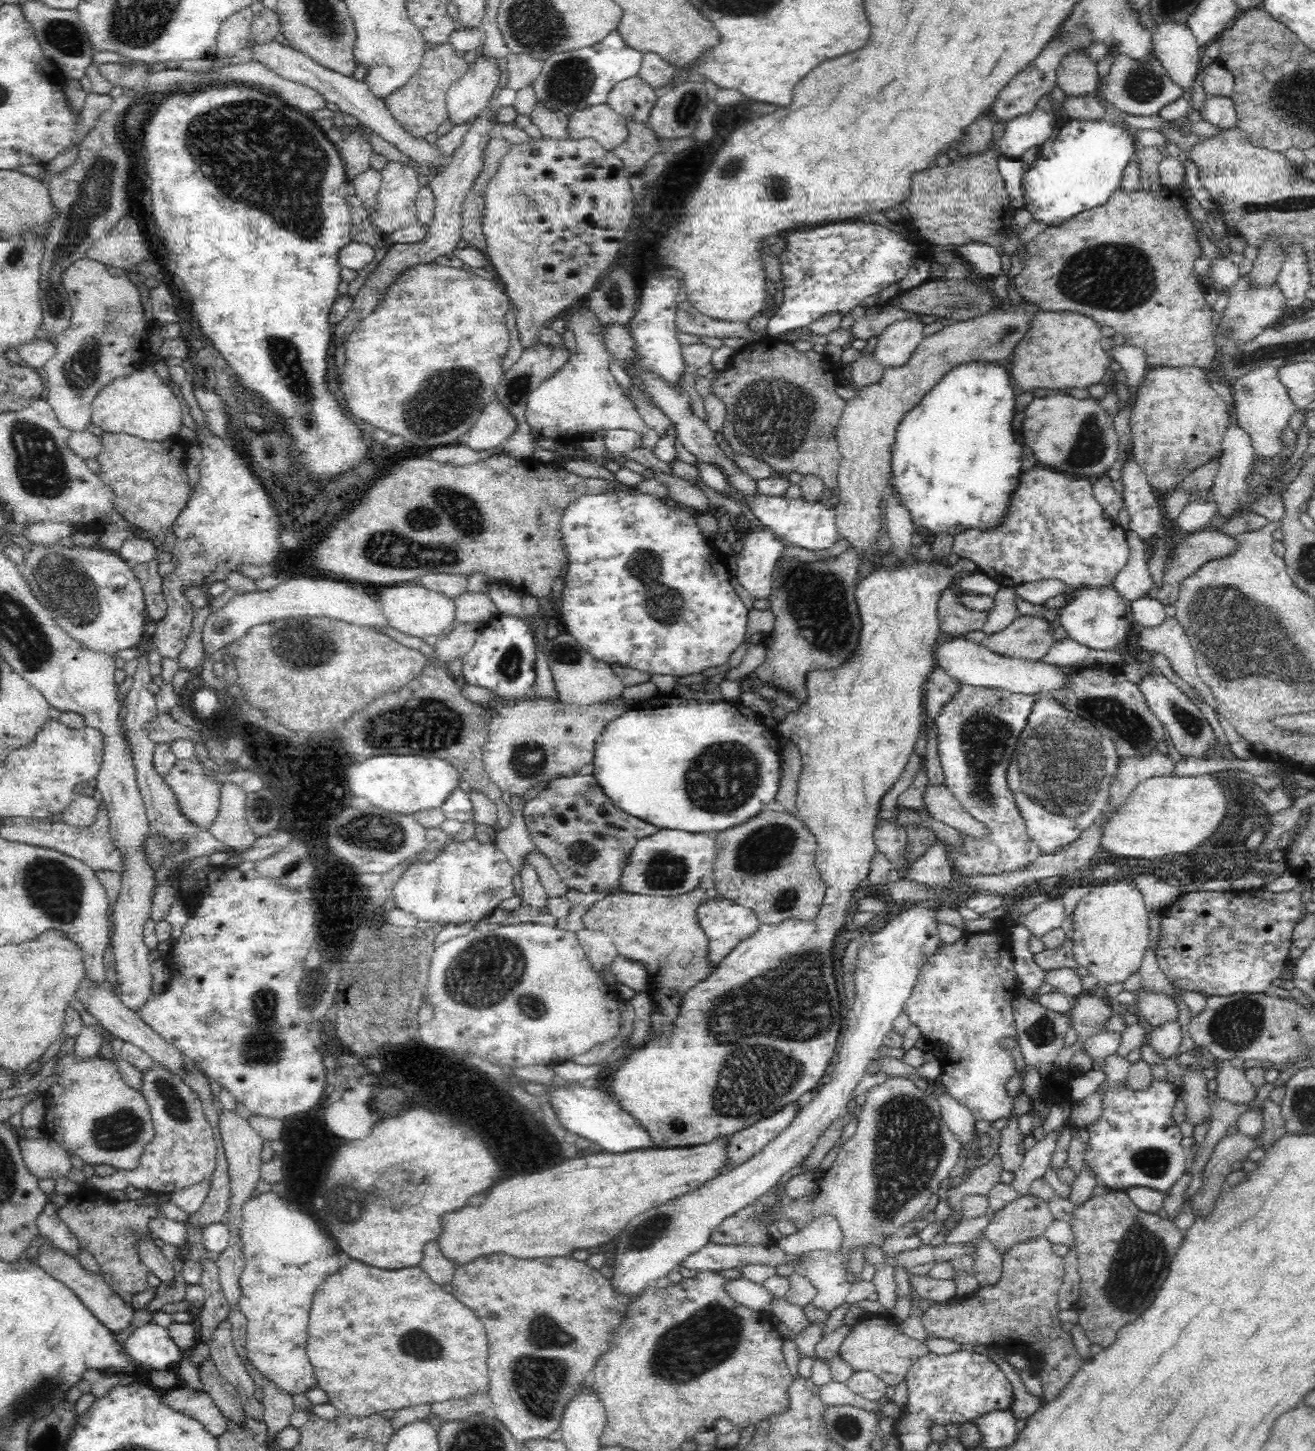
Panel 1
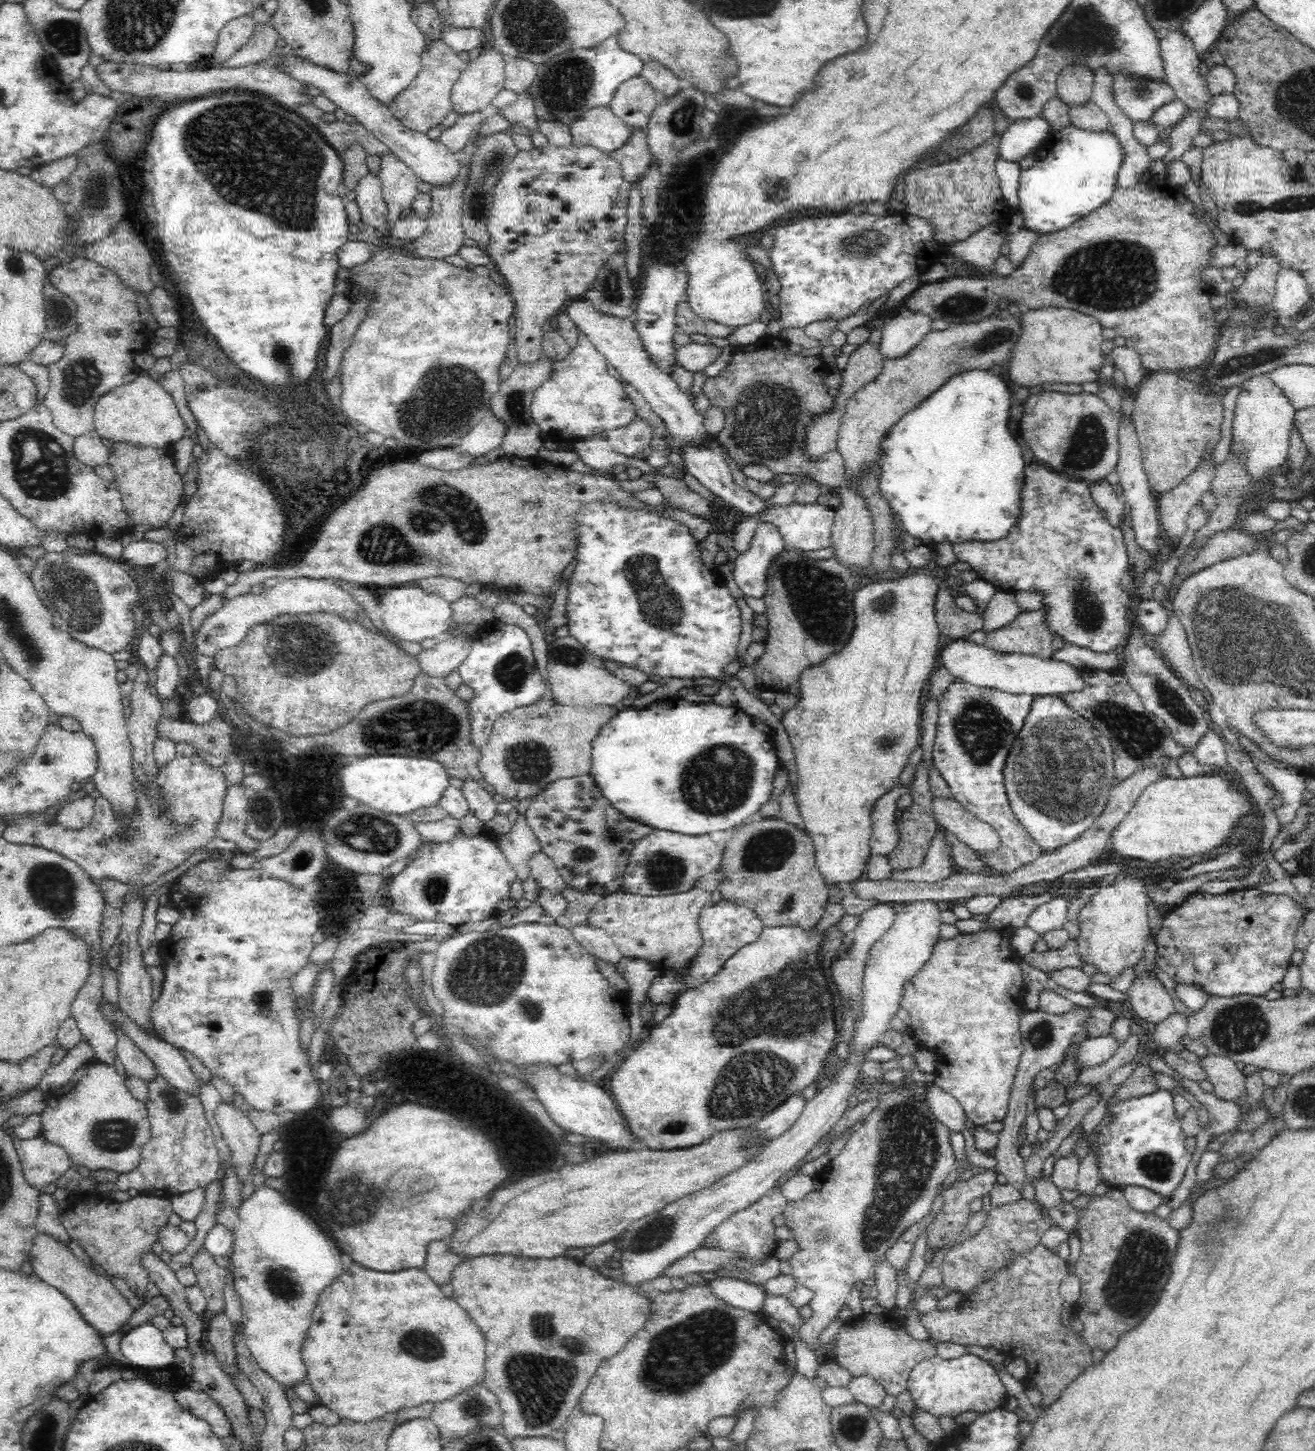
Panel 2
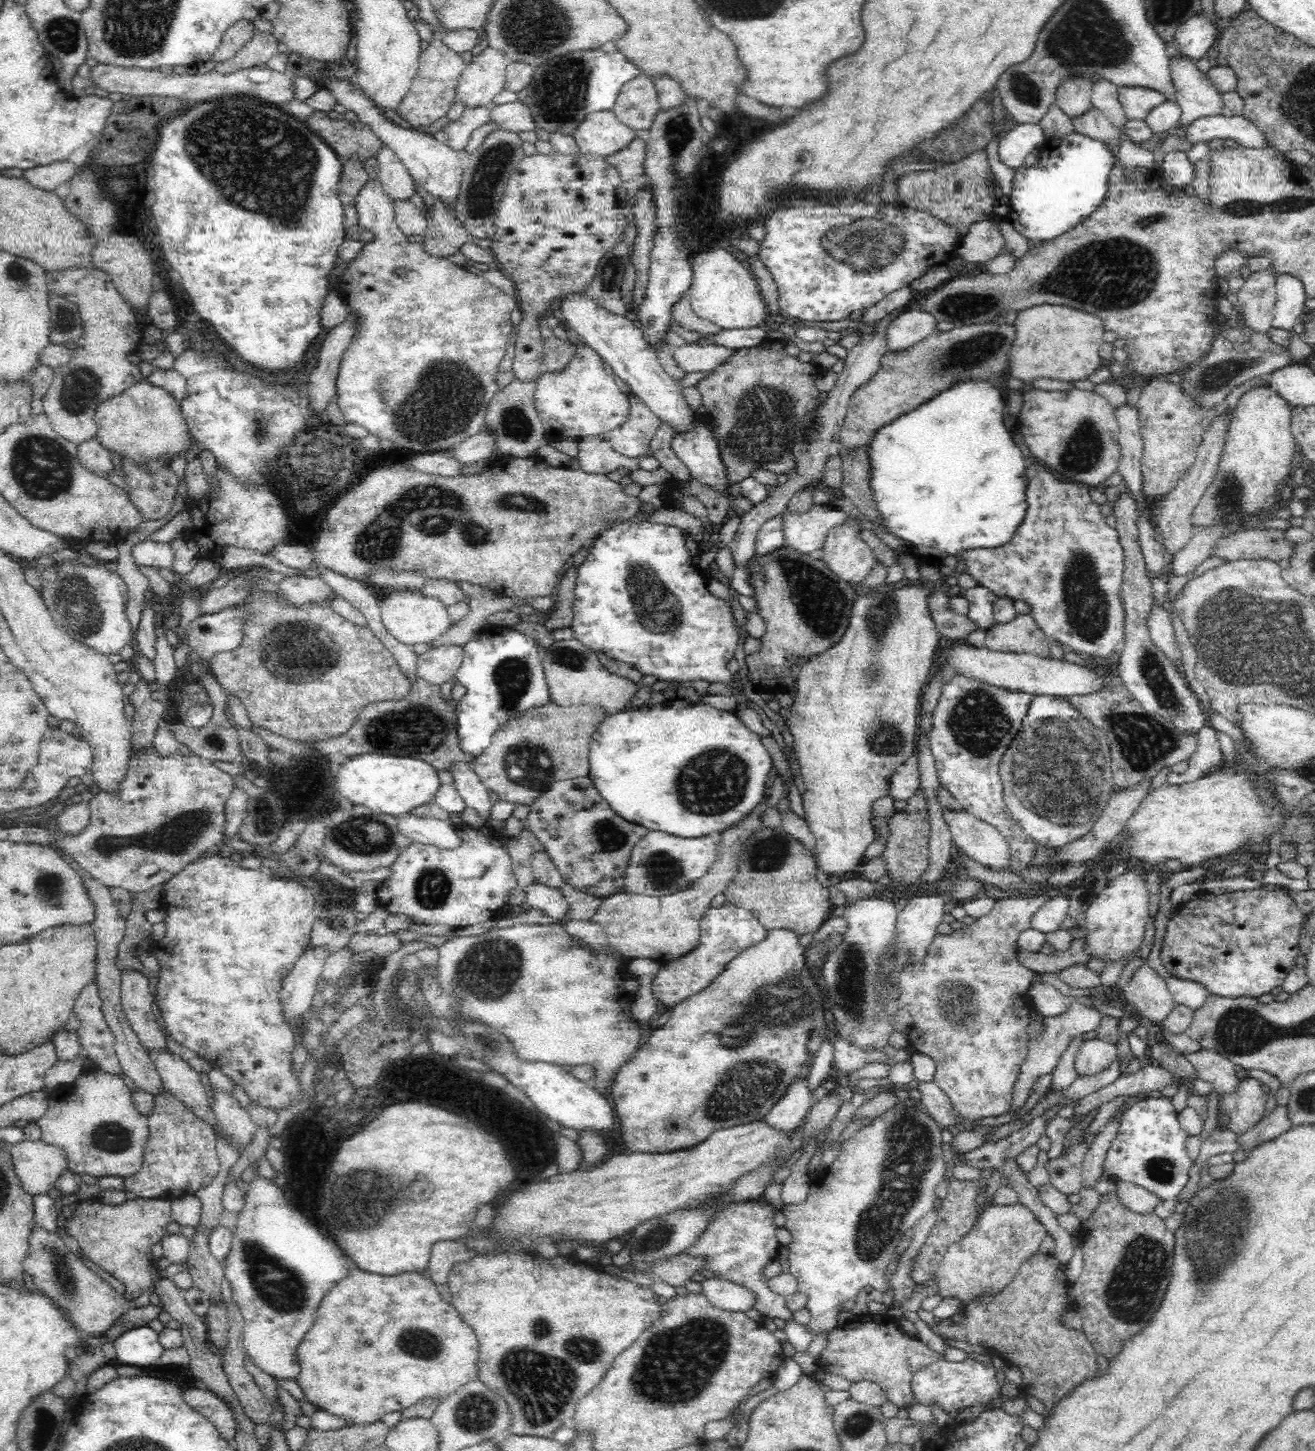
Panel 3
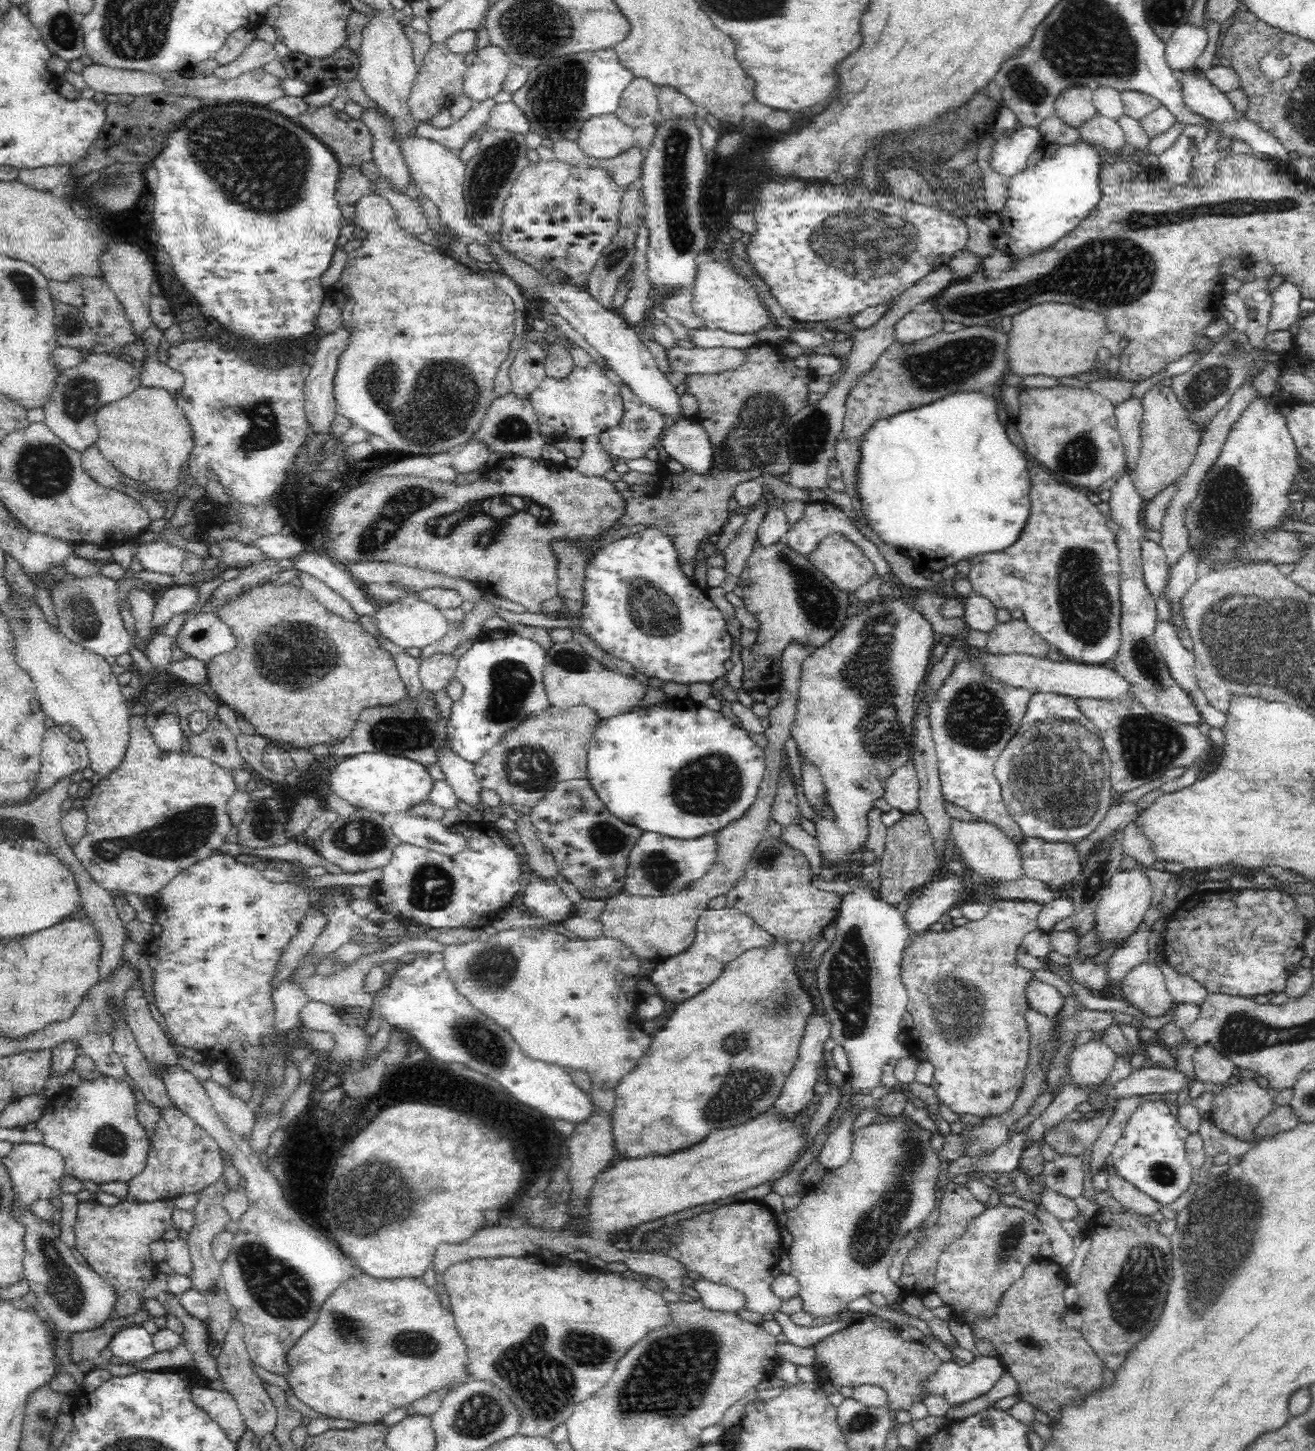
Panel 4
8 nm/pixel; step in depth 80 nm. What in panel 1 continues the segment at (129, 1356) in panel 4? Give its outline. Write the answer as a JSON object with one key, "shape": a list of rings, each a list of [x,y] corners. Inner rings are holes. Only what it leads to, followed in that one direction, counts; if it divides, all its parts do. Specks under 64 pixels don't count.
{"shape":[[[152,1320],[132,1332],[124,1342],[124,1349],[138,1363],[152,1370],[164,1370],[186,1355],[186,1350],[174,1343],[169,1331]]]}

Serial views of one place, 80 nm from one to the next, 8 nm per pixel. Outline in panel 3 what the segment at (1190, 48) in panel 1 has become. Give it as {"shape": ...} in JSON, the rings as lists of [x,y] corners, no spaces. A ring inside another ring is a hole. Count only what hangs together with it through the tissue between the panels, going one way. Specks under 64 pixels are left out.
{"shape":[[[1174,39],[1165,41],[1165,53],[1175,100],[1181,108],[1178,125],[1205,116],[1221,115],[1221,94],[1213,87],[1207,73],[1200,72],[1190,55],[1182,55],[1178,51]]]}

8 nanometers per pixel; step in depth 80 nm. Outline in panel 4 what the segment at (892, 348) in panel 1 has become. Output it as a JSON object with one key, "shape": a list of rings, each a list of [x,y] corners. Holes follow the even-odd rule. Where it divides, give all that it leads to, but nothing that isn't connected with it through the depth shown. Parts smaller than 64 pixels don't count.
{"shape":[[[912,310],[894,325],[893,342],[909,345],[942,331],[943,324],[942,317],[934,310]]]}

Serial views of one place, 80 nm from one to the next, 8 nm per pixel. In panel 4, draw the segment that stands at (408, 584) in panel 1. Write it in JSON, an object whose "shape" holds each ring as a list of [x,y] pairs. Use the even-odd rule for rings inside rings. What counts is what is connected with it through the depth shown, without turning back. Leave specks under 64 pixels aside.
{"shape":[[[418,597],[384,603],[378,608],[376,620],[376,628],[382,632],[382,635],[388,637],[394,644],[407,649],[424,648],[427,644],[442,638],[452,626],[444,617],[443,611],[438,609],[433,602]]]}

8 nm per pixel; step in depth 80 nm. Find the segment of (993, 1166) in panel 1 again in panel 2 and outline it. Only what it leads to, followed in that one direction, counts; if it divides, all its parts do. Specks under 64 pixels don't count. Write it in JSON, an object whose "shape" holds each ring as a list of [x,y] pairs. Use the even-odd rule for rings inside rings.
{"shape":[[[986,1168],[982,1174],[963,1182],[956,1181],[945,1190],[944,1206],[926,1230],[929,1251],[939,1251],[958,1238],[972,1216],[970,1202],[989,1194],[997,1184],[996,1176],[996,1170]]]}

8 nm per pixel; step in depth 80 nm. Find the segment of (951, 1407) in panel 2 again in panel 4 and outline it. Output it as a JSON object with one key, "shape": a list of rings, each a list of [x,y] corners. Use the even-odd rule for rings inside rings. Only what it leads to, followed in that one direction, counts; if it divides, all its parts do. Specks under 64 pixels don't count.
{"shape":[[[996,1357],[980,1358],[976,1362],[970,1362],[964,1364],[964,1366],[958,1365],[953,1362],[943,1362],[937,1366],[935,1371],[932,1371],[929,1375],[924,1377],[920,1376],[917,1382],[916,1388],[921,1394],[923,1399],[928,1396],[940,1396],[944,1398],[944,1402],[948,1406],[960,1406],[960,1404],[966,1404],[970,1400],[976,1400],[980,1396],[984,1396],[987,1392],[992,1390],[992,1386],[996,1384],[996,1381],[1002,1376],[1005,1371],[1005,1365]]]}

